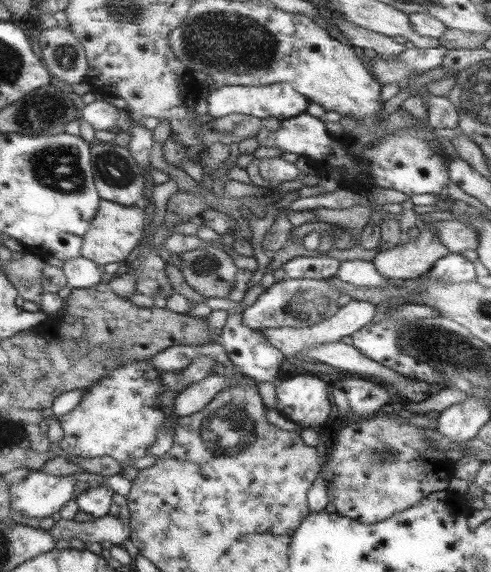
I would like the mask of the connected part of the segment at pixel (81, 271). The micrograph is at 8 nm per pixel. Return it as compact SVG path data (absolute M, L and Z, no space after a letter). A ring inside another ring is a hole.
M82 256L63 261L61 270L71 288L86 289L105 279L101 267Z

